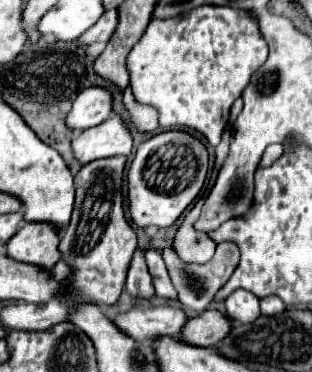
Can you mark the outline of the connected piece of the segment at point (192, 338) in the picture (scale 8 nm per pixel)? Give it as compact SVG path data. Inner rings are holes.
M208 309L208 311L192 317L186 323L186 327L182 331L182 339L186 343L210 347L210 345L216 345L218 341L226 339L230 329L232 329L232 321L228 317L224 317L216 309Z

